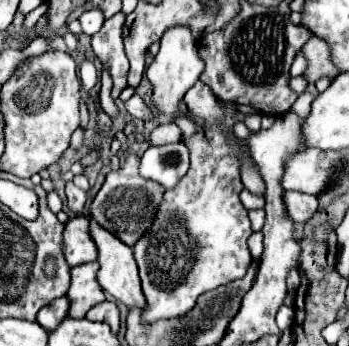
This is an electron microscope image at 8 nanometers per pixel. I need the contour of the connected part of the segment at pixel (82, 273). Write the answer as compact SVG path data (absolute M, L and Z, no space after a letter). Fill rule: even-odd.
M88 262L72 268L72 284L68 290L72 318L84 318L90 308L106 300L96 280L96 274L98 274L98 262Z

